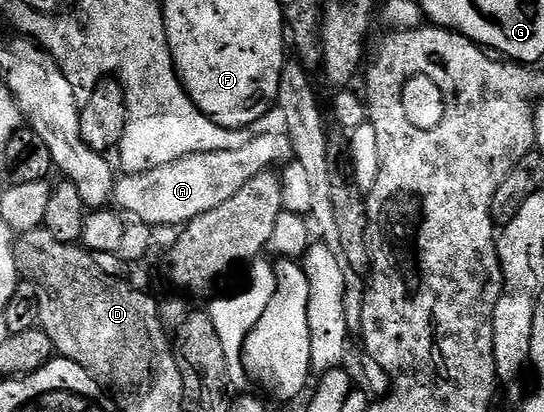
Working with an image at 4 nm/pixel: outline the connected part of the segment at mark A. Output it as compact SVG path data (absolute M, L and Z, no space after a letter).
M265 132L252 136L249 144L245 144L245 148L233 148L229 152L200 150L198 154L186 154L173 164L165 164L149 172L123 174L116 181L113 202L118 209L133 212L133 216L141 216L141 220L145 220L152 228L158 228L158 226L179 228L193 221L197 216L201 216L201 212L213 212L213 208L233 200L233 196L237 196L237 192L241 192L241 188L245 188L245 184L249 184L249 180L253 180L253 176L257 176L261 171L280 168L279 166L290 163L293 159L291 138L286 133Z

